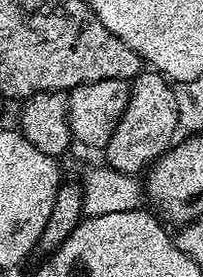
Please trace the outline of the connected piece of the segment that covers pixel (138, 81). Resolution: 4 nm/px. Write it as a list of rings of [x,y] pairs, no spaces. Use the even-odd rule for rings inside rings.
[[[144,70],[130,81],[130,85],[129,102],[105,149],[105,155],[107,155],[105,164],[115,171],[139,174],[154,164],[163,155],[168,145],[176,139],[179,115],[175,89],[172,81],[166,76],[154,70]]]

